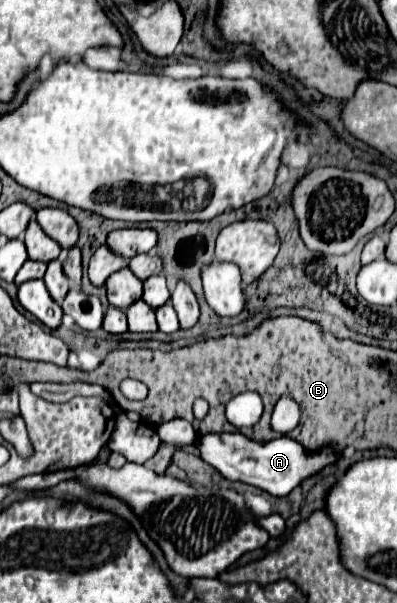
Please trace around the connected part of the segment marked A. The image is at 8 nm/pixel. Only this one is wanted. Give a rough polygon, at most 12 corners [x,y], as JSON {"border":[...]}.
{"border":[[241,432],[197,440],[223,478],[287,496],[337,460],[311,458],[287,436],[259,444]]}

